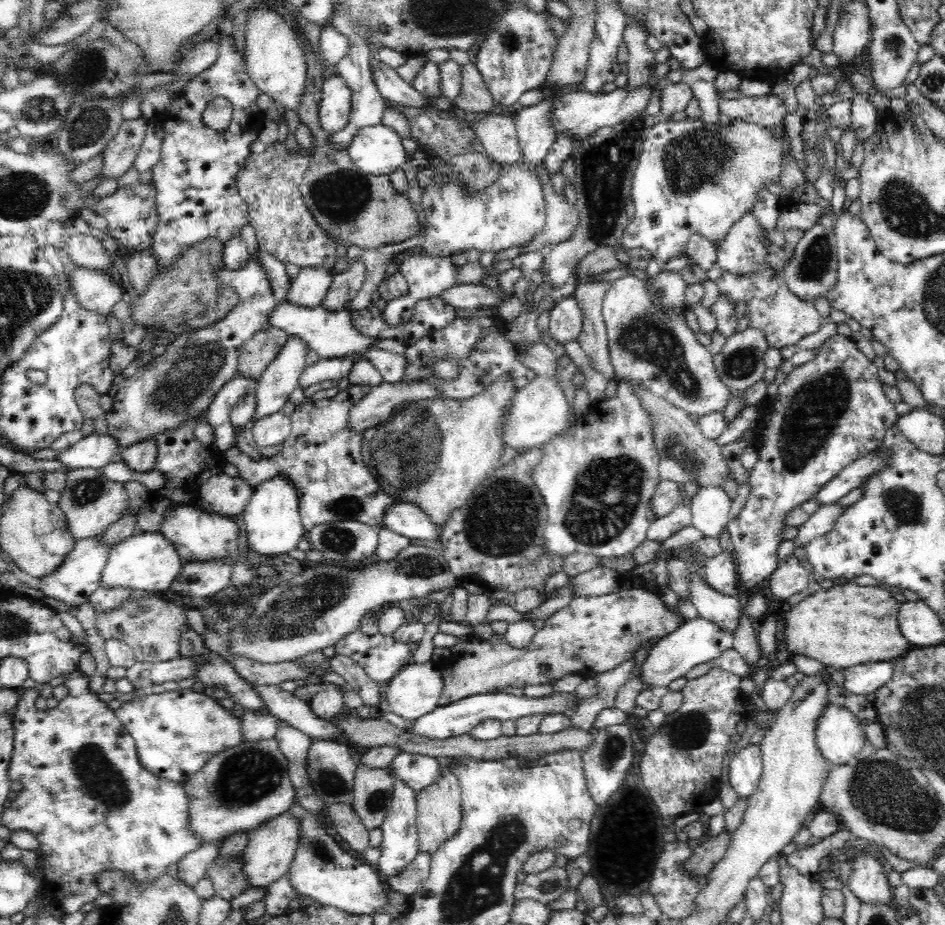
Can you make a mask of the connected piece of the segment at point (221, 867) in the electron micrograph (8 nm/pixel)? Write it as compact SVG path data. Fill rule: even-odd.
M236 855L231 861L222 861L216 857L206 869L207 876L214 885L215 896L224 898L226 901L232 901L237 898L246 888L249 888L246 873L242 871L244 859L242 855Z

